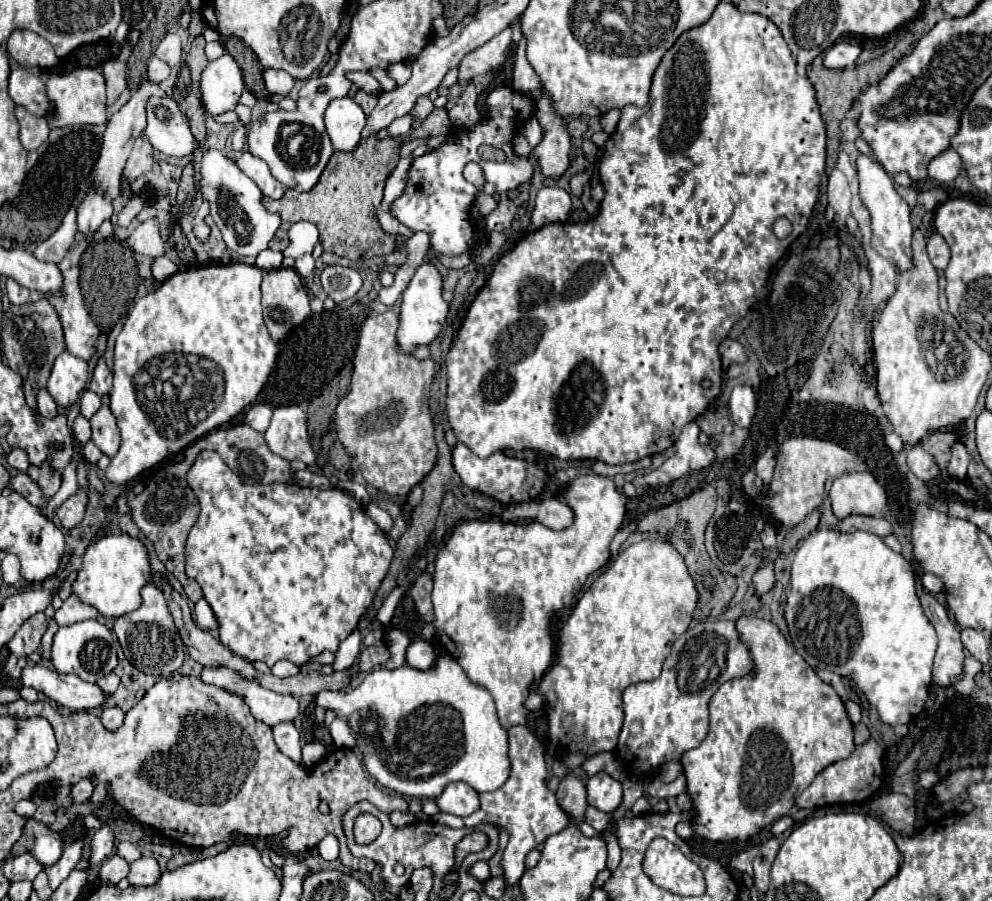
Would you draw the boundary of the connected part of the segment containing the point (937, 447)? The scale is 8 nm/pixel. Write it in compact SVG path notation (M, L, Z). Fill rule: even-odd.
M934 431L926 439L922 439L920 445L934 457L936 465L942 469L944 465L948 465L950 445L954 441L960 441L960 435L956 431ZM942 461L946 461L946 463L942 463Z

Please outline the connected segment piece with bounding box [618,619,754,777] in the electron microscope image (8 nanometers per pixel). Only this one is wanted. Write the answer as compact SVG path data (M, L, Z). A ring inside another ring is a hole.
M700 621L672 647L662 675L648 683L630 685L624 695L624 725L618 739L618 757L640 777L652 777L666 761L678 761L688 749L698 747L708 733L708 701L720 683L754 673L748 647L736 631L736 621Z

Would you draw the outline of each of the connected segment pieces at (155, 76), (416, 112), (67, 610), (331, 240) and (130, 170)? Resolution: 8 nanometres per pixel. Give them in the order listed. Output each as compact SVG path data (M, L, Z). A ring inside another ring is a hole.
M150 57L150 61L148 61L148 77L150 77L150 81L162 83L162 81L168 79L168 75L170 75L170 67L162 59Z
M428 95L418 97L418 101L414 103L414 107L412 107L412 111L410 111L410 115L414 117L412 129L418 129L418 127L422 125L422 121L432 113L432 109L434 109L434 103L432 103L432 99L430 99Z
M70 595L68 599L64 599L62 607L56 611L56 623L58 625L72 625L78 621L86 621L86 619L96 619L98 611L92 605L80 603L80 599L76 599L76 595Z
M370 135L364 143L360 143L354 151L348 151L348 153L340 153L336 151L332 155L332 159L328 161L326 169L322 171L316 187L312 187L312 191L304 191L304 193L298 193L298 191L292 191L292 189L286 189L286 193L280 197L280 199L268 199L264 197L264 207L270 211L270 213L278 213L282 223L276 231L276 235L272 237L272 241L268 243L270 249L274 251L284 251L290 243L288 239L288 229L292 223L296 221L310 221L318 227L320 231L320 245L324 247L324 251L332 251L332 253L338 253L342 257L348 257L352 261L358 261L360 257L362 259L370 259L370 257L382 257L382 255L388 255L388 253L394 253L394 237L384 233L380 229L380 223L376 221L376 209L382 201L382 189L384 189L384 181L388 177L390 171L394 171L394 167L398 165L398 151L402 147L402 143L406 141L400 141L400 139L392 139L392 137L386 137L386 139L376 139L376 135Z
M138 137L138 139L134 141L134 149L132 149L132 153L130 153L128 161L126 161L126 167L124 167L122 177L124 177L126 181L134 181L134 179L138 179L140 175L148 173L150 167L152 167L152 163L154 163L152 151L154 151L154 149L152 149L152 145L148 143L148 139L146 139L146 137Z

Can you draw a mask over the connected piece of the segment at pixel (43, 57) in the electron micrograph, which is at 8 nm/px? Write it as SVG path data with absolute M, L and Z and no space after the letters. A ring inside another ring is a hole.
M14 31L6 47L10 57L22 67L52 69L58 63L54 47L34 31Z

